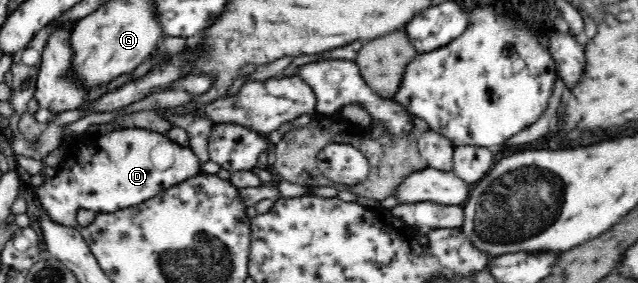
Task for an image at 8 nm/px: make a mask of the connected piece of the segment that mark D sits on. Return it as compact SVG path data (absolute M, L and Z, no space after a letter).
M132 127L104 134L82 134L67 141L64 160L56 174L44 179L30 193L42 206L42 212L60 226L77 226L74 215L80 210L113 214L136 206L163 190L201 173L199 158L168 137L151 129Z

